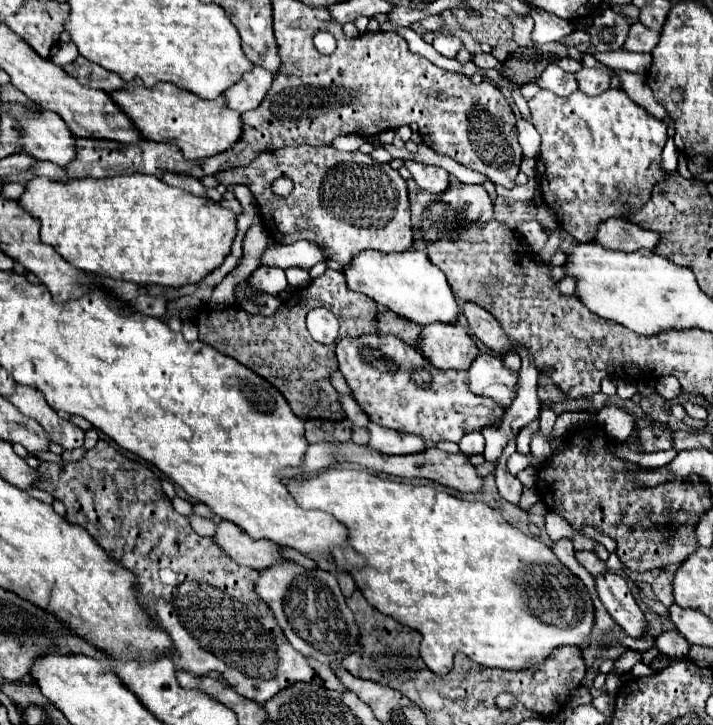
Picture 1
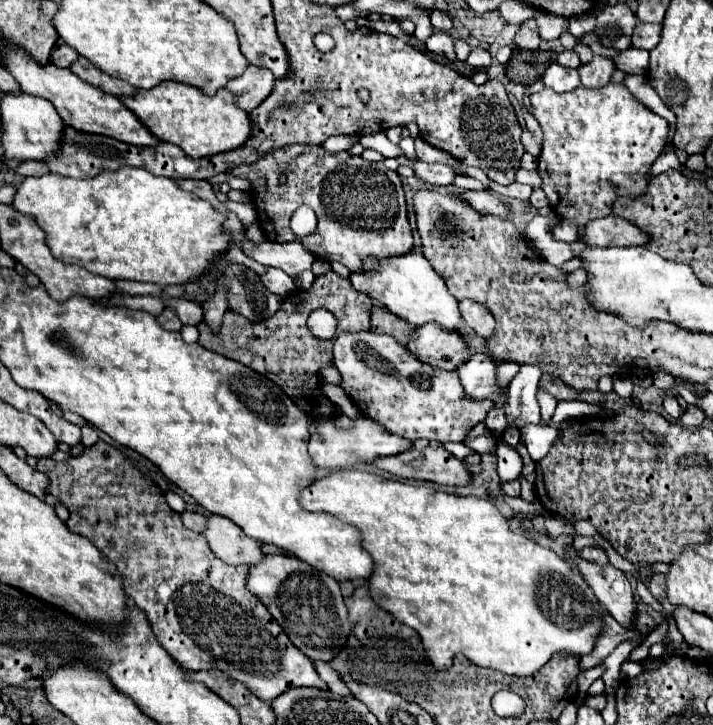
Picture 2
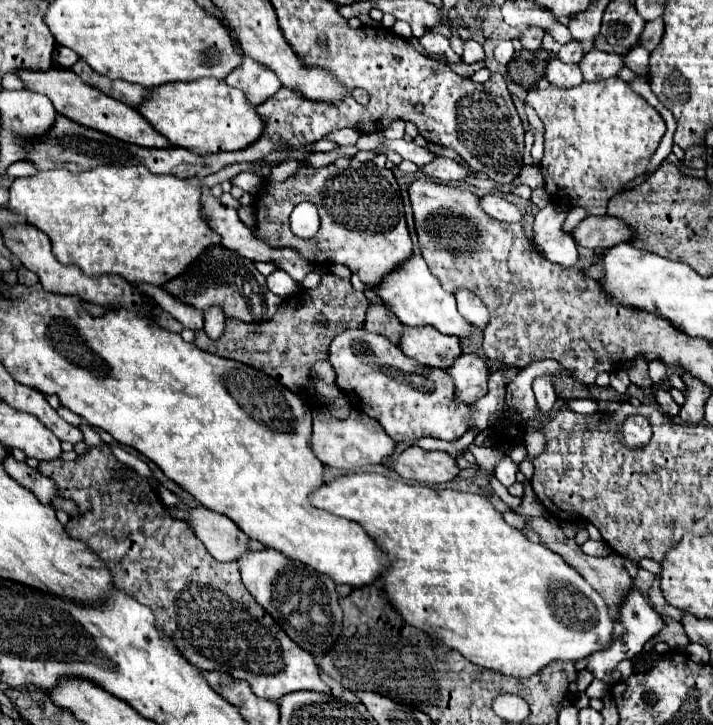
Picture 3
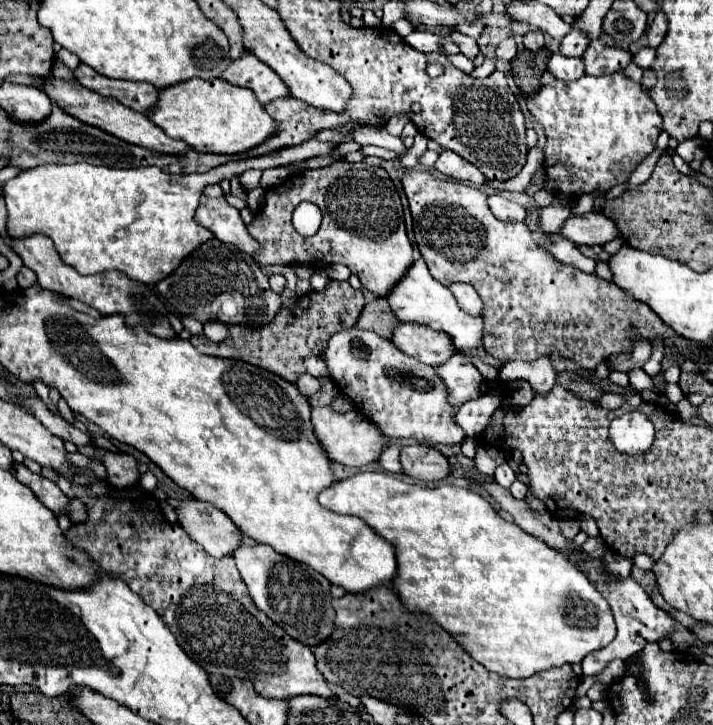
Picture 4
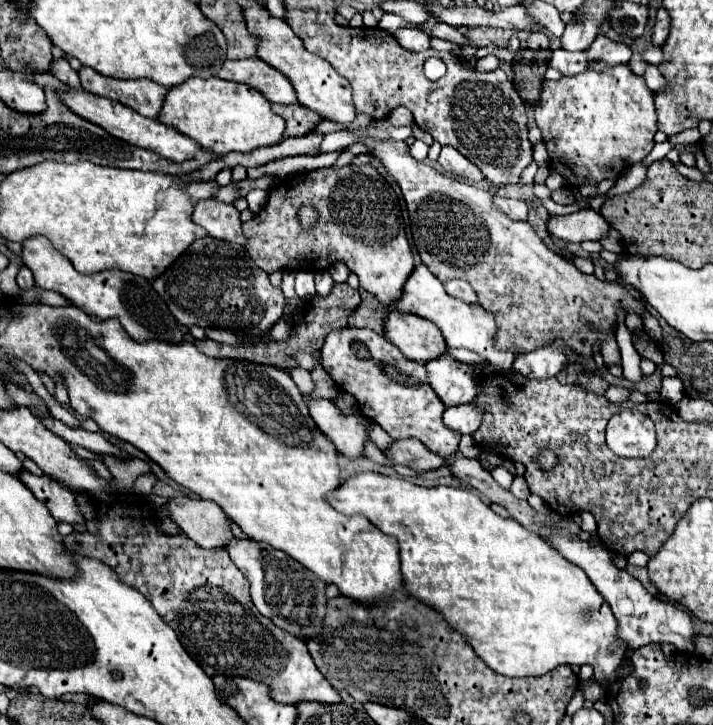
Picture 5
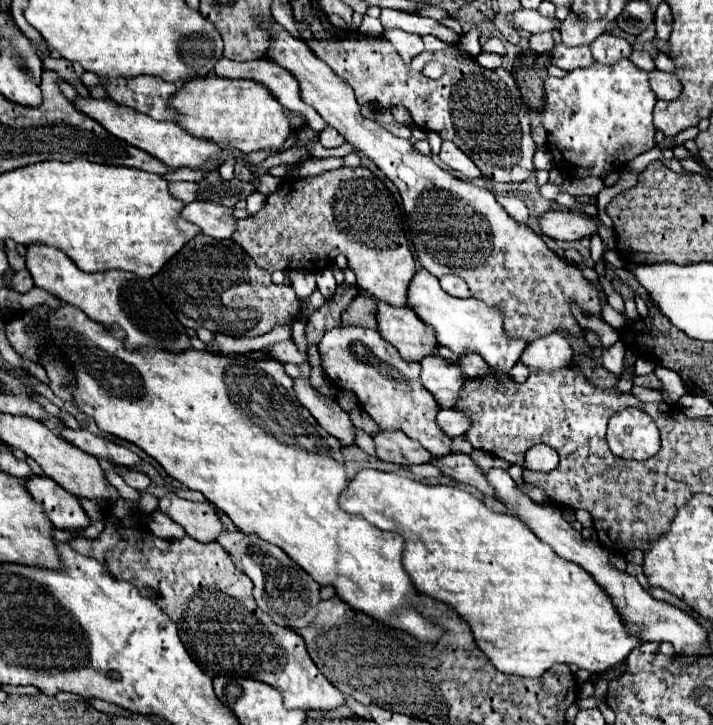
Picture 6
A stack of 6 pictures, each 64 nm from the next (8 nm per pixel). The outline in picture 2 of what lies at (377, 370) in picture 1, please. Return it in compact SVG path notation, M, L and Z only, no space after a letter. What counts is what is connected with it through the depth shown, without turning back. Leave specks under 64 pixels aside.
M344 332L334 340L334 366L342 376L344 392L354 400L364 416L380 422L388 432L404 436L408 440L438 440L438 442L462 442L470 428L478 422L484 422L486 414L492 410L492 400L474 402L468 400L462 392L462 384L456 372L440 370L430 364L414 358L404 346L400 346L392 336L374 334L374 332Z

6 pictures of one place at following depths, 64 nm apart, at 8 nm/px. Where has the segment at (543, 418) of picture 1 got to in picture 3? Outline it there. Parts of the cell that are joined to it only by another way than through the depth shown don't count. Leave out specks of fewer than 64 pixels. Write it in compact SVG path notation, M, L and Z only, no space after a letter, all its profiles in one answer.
M542 374L538 378L534 378L534 394L536 394L536 402L540 406L542 412L548 412L556 400L556 392L552 386L552 374Z

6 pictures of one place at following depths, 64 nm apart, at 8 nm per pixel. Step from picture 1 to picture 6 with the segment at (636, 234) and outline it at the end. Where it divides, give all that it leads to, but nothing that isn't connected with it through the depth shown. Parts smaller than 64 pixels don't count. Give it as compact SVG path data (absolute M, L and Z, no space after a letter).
M548 210L538 216L538 224L542 234L554 240L580 240L596 232L596 222L588 216L580 216L576 212L556 212Z

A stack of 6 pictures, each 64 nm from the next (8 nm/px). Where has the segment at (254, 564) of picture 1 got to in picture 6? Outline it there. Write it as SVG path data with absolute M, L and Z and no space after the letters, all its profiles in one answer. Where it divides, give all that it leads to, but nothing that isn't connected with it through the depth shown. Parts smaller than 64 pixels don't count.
M166 494L160 498L160 512L170 516L188 536L200 542L212 542L224 530L212 504L198 504L176 494Z

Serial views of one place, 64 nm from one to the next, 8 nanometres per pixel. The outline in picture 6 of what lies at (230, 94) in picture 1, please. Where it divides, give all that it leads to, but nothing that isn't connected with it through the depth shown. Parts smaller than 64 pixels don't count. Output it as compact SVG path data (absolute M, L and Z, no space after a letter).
M220 58L216 62L214 72L224 78L250 78L264 84L280 100L280 104L296 112L306 122L306 126L310 126L316 132L322 132L326 128L326 122L318 116L318 112L306 102L302 102L296 76L292 76L292 72L288 72L280 64L272 60L232 62L228 58Z

